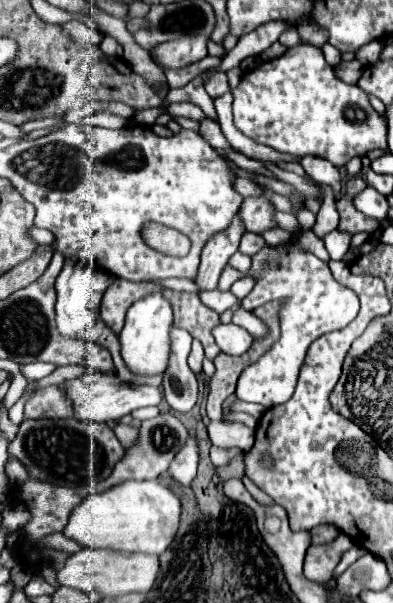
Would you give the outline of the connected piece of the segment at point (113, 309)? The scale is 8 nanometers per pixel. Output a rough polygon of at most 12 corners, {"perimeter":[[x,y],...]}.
{"perimeter":[[116,278],[102,298],[100,316],[119,335],[128,308],[154,282]]}

